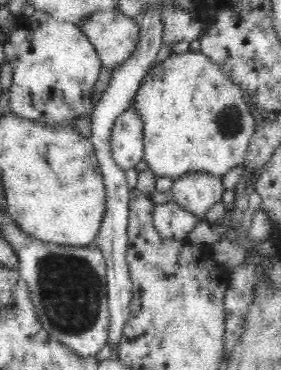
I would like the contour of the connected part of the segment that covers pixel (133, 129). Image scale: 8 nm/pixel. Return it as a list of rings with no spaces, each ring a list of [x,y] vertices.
[[[134,101],[131,107],[127,107],[125,113],[121,113],[115,123],[113,123],[113,131],[111,131],[111,153],[116,164],[124,170],[133,169],[143,159],[144,156],[144,133],[143,124],[139,114],[134,108]]]

